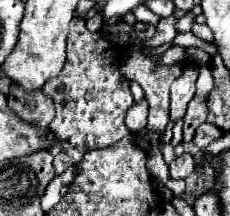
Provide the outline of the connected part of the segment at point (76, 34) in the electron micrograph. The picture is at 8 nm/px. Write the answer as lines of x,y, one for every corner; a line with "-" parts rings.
72,19
66,67
58,79
50,79
50,83
42,87
56,107
56,117
50,123
50,131
54,131
62,143
62,151
54,157
56,175
62,175
66,169
76,165
86,151
110,147
130,133
124,125
124,115
134,99
128,81
118,75
122,53
124,49
110,43
106,37
102,37
102,33
90,33
84,19

